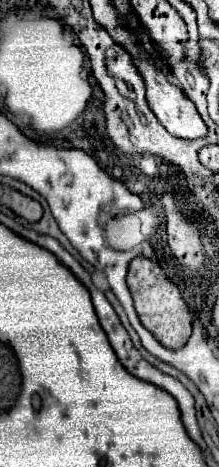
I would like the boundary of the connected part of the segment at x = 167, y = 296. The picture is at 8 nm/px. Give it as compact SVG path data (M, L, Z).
M134 257L128 267L128 287L134 297L134 307L138 311L140 321L144 327L166 347L178 349L182 347L190 333L192 333L192 317L190 309L184 303L180 289L166 277L164 269L158 265L158 261L148 257Z

